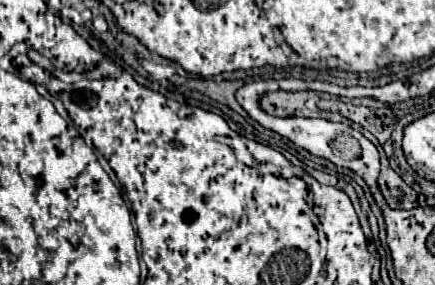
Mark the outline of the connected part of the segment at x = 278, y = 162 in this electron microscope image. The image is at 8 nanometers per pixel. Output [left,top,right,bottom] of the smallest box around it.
[244,138,291,168]

